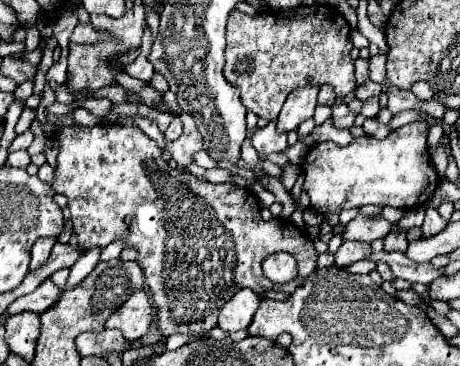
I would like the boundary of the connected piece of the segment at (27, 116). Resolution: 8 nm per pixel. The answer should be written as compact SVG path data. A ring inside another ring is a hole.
M24 107L22 115L20 115L20 121L16 125L16 133L24 133L30 127L30 123L34 121L34 117L36 117L36 111L30 109L30 107Z

